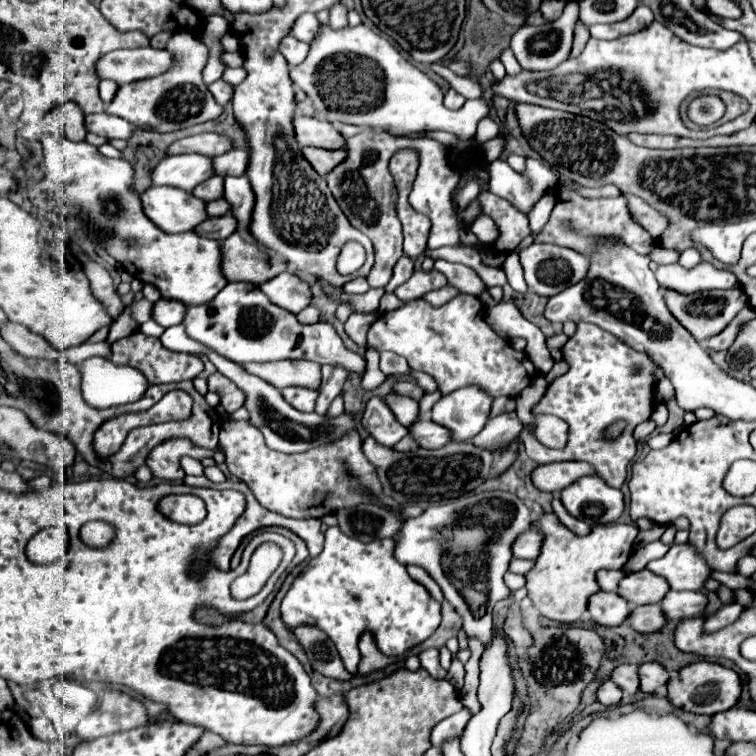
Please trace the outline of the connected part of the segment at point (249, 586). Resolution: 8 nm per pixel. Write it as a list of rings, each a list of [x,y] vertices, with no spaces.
[[[261,544],[251,558],[249,570],[231,584],[231,596],[237,600],[243,600],[257,594],[265,586],[267,578],[279,566],[281,556],[283,552],[277,544]]]

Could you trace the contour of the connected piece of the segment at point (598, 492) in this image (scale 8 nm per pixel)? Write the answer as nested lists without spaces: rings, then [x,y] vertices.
[[[583,476],[561,492],[561,500],[571,516],[587,522],[589,526],[615,522],[623,510],[623,492],[611,488],[599,476]]]

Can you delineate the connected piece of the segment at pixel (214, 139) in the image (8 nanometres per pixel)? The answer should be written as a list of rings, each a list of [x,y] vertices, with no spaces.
[[[203,132],[203,134],[187,136],[187,138],[173,142],[171,148],[167,150],[167,154],[197,152],[197,154],[205,154],[205,156],[213,158],[213,156],[219,156],[229,150],[233,150],[233,140],[229,136],[221,136],[215,132]]]

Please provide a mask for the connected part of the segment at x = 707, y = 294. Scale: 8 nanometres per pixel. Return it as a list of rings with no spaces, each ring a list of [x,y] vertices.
[[[663,288],[663,292],[665,292],[665,302],[667,302],[669,312],[679,320],[679,324],[683,324],[683,328],[687,328],[695,336],[697,342],[703,342],[703,340],[723,332],[725,326],[749,304],[747,294],[741,288],[703,290],[703,292],[695,292],[695,294],[681,294],[681,292]]]

